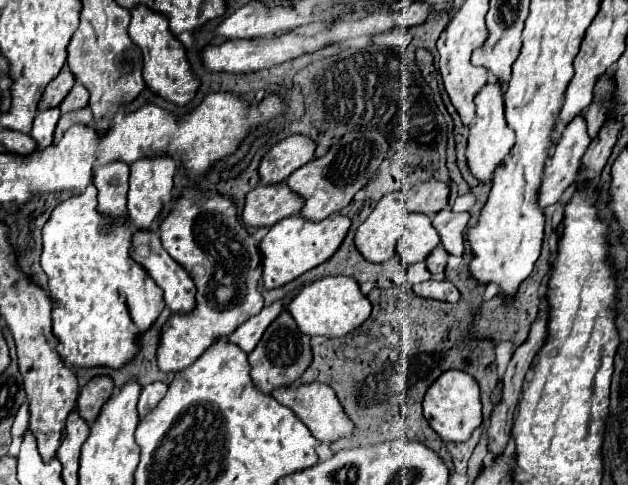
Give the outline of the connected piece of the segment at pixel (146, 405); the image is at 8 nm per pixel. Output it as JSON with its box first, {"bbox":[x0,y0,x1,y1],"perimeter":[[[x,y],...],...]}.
{"bbox":[139,382,167,418],"perimeter":[[[153,382],[149,386],[145,386],[141,390],[141,398],[139,398],[139,418],[145,418],[145,414],[149,414],[149,410],[153,410],[153,406],[157,406],[157,402],[161,402],[161,398],[167,392],[167,384],[163,382]]]}

